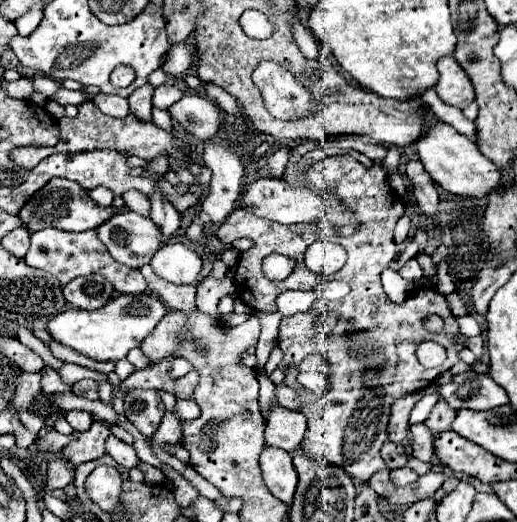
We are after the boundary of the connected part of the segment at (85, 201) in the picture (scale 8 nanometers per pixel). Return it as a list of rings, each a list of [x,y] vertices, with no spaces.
[[[51,179],[43,189],[37,191],[37,195],[33,195],[25,207],[19,211],[19,219],[27,223],[29,231],[35,233],[39,229],[45,227],[55,227],[55,229],[63,229],[63,231],[87,231],[87,229],[97,229],[99,225],[103,225],[109,217],[113,217],[115,213],[125,211],[125,207],[115,209],[115,207],[99,207],[85,189],[81,189],[77,183],[69,181],[69,179]]]

